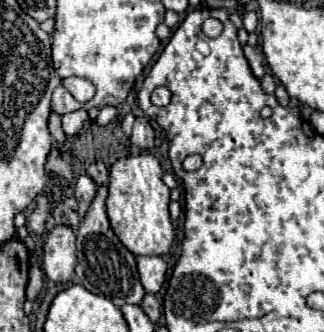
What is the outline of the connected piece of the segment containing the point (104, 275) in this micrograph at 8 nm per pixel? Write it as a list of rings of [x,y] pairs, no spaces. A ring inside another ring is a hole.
[[[101,184],[95,200],[91,202],[91,206],[77,230],[77,264],[83,270],[83,274],[77,274],[79,284],[85,286],[93,294],[101,294],[101,296],[109,298],[119,308],[123,304],[139,304],[145,296],[145,290],[139,282],[137,260],[115,236],[115,232],[109,224],[109,218],[107,218],[105,200],[107,200],[107,184]]]

